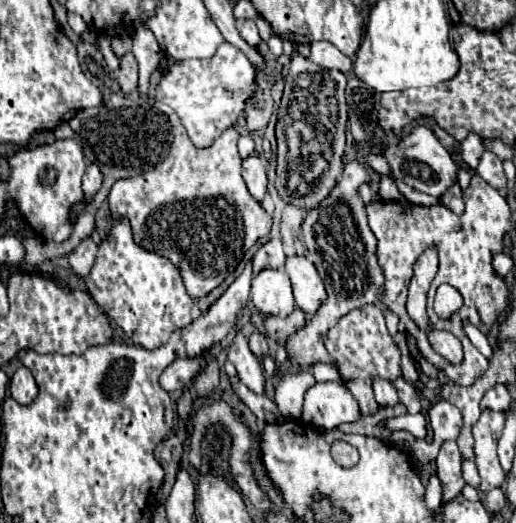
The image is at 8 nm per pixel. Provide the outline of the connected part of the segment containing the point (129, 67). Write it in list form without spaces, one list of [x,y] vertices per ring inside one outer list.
[[[126,53],[120,59],[120,71],[116,77],[122,93],[132,93],[138,87],[138,61],[132,53]]]

